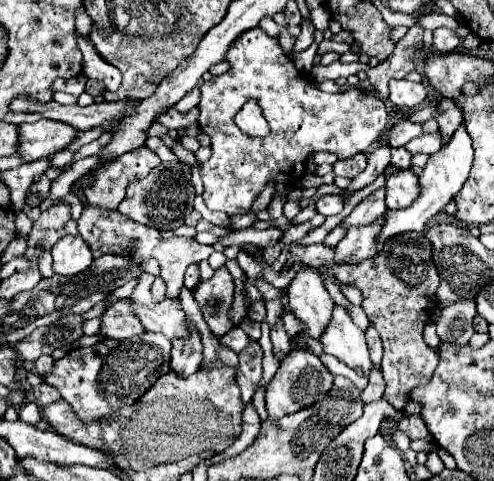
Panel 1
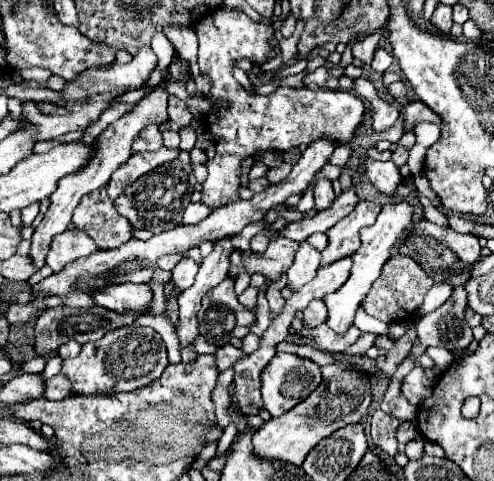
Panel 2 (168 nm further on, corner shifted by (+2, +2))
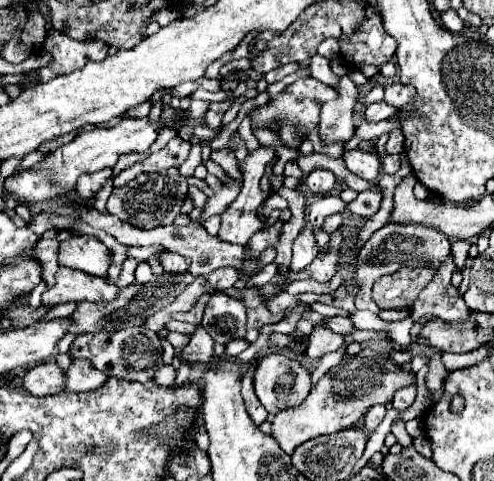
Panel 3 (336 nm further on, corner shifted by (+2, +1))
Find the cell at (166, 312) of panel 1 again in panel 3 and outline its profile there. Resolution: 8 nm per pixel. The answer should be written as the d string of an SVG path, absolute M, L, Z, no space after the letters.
M61 267L55 275L55 287L45 289L41 305L51 309L55 305L69 301L99 303L99 301L113 301L117 295L119 295L119 287L107 283L103 277Z

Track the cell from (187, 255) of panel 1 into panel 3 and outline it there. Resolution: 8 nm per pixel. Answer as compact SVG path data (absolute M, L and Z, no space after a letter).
M161 365L161 369L155 375L155 381L159 385L171 385L175 381L175 377L177 377L177 371L173 365Z

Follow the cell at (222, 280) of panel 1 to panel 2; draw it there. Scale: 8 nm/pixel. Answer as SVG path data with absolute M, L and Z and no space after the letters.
M225 278L225 282L209 290L201 302L199 334L205 336L209 344L223 346L229 344L231 338L245 338L249 326L255 322L255 312L239 304L233 284L233 278Z

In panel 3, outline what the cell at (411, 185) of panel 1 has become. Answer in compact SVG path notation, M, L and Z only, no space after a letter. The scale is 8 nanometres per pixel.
M349 151L343 155L343 161L347 165L347 169L367 181L379 181L381 177L381 159L377 155L365 153L365 151Z

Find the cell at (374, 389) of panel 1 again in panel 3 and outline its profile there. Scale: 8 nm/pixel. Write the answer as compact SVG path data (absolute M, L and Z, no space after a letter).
M447 259L439 267L433 281L425 287L425 291L419 295L417 303L411 309L409 317L413 319L413 323L417 323L427 313L441 317L443 321L469 319L471 309L465 305L459 291L451 285L451 273L453 271L455 271L453 259Z

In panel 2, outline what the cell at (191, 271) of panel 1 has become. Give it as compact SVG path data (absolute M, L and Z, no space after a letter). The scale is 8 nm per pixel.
M191 258L181 260L173 270L171 270L171 280L177 284L179 290L187 290L189 286L193 286L195 282L195 274L197 274L197 264Z

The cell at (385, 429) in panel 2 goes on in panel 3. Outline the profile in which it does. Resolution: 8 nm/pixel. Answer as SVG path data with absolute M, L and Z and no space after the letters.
M381 405L371 407L367 411L367 415L365 415L365 427L367 427L367 431L375 431L377 425L383 421L383 417L385 417L385 407L381 407Z

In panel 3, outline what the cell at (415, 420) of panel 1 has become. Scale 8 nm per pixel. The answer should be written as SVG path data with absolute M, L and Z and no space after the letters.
M465 239L465 241L455 241L455 243L453 243L453 253L455 253L455 263L457 263L457 269L463 269L465 259L467 259L467 253L469 253L469 247L471 247L471 239Z

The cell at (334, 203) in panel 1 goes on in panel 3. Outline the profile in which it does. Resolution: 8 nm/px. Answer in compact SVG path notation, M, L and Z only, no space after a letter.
M315 169L309 173L307 177L307 183L305 183L315 195L325 195L333 189L335 185L335 175L331 171L325 171L325 169Z

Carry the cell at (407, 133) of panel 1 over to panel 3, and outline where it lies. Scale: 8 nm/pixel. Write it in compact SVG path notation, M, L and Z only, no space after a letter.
M385 101L381 103L371 103L367 109L365 109L365 119L369 123L375 123L375 121L383 121L383 119L389 119L397 109L395 107L389 107Z

